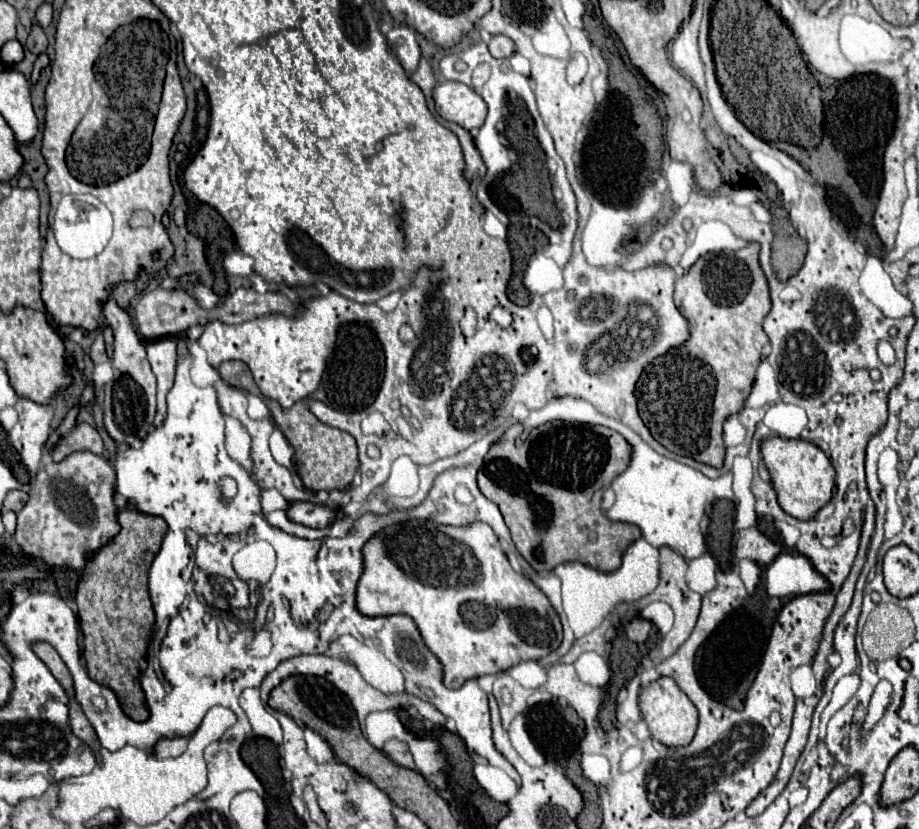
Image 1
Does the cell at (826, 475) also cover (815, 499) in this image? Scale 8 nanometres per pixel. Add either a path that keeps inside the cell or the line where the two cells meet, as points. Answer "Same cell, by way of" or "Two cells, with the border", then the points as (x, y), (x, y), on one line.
Same cell, by way of (807, 481)

